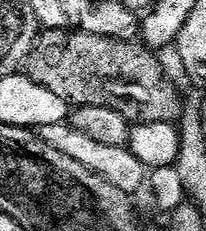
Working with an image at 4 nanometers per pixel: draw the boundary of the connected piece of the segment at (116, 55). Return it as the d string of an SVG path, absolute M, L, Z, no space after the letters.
M49 29L40 32L35 48L25 62L26 76L33 83L53 91L53 95L65 99L72 106L109 107L109 111L117 111L125 115L125 119L136 125L141 123L175 123L183 112L184 102L179 102L179 93L173 82L167 78L158 56L139 57L138 44L129 41L118 41L101 35L89 35L66 29Z

